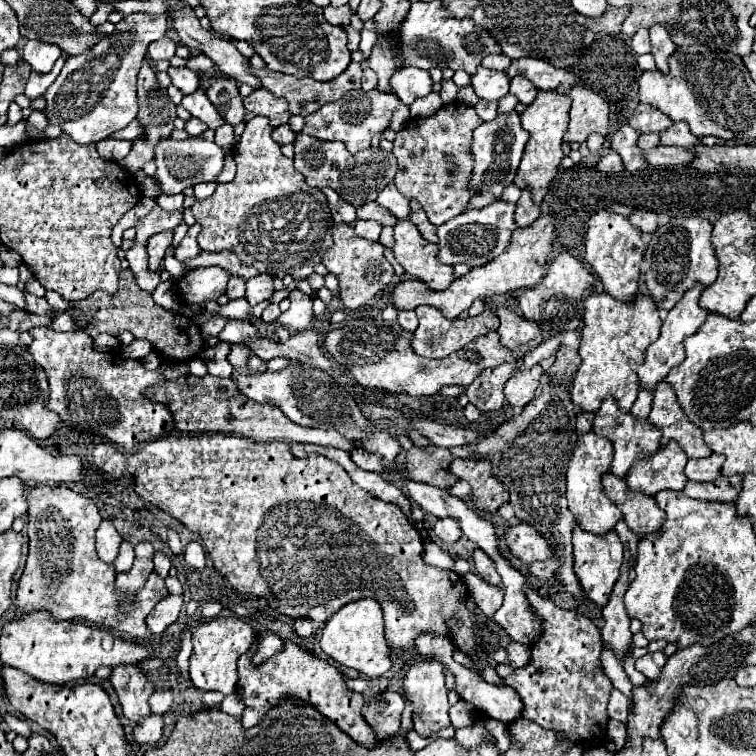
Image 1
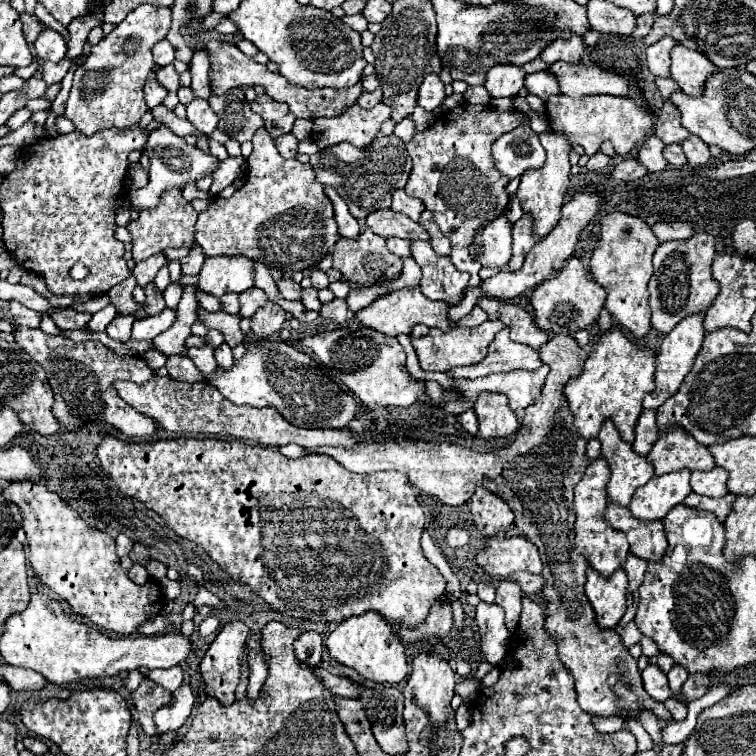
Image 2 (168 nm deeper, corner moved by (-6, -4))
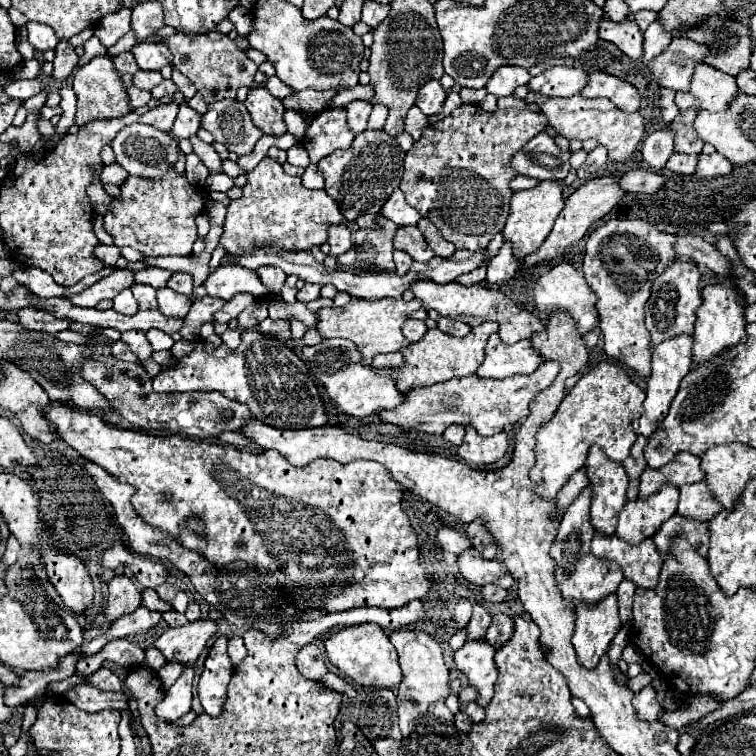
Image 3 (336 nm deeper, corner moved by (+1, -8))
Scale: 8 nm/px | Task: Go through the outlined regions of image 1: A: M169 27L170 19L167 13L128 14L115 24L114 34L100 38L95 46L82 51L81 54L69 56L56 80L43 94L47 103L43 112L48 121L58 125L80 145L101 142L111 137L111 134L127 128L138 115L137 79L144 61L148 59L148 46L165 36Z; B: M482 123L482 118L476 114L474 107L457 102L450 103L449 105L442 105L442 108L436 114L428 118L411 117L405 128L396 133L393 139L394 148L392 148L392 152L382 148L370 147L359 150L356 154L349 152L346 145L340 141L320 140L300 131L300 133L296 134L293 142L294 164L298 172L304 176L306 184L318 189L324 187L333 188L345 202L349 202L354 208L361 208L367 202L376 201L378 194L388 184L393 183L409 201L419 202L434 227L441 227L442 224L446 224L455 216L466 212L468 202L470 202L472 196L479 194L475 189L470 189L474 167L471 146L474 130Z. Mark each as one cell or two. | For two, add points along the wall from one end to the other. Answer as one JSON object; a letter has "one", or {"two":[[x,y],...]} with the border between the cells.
{"A":"one","B":{"two":[[392,152],[396,159],[393,182]]}}

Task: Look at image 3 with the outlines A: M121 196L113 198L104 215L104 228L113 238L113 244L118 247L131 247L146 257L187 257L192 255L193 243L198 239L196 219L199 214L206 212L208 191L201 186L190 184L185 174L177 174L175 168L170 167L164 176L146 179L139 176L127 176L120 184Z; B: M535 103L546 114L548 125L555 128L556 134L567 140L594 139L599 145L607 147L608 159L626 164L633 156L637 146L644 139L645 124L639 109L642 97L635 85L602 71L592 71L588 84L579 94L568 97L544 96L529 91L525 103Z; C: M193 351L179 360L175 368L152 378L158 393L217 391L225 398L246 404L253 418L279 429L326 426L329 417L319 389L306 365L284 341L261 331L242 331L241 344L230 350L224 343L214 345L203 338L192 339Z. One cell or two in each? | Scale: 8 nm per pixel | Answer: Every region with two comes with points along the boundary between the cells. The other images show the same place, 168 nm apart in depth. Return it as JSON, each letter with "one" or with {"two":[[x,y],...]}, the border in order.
{"A":"one","B":{"two":[[580,93],[587,97],[605,97],[623,111],[637,111]]},"C":"one"}

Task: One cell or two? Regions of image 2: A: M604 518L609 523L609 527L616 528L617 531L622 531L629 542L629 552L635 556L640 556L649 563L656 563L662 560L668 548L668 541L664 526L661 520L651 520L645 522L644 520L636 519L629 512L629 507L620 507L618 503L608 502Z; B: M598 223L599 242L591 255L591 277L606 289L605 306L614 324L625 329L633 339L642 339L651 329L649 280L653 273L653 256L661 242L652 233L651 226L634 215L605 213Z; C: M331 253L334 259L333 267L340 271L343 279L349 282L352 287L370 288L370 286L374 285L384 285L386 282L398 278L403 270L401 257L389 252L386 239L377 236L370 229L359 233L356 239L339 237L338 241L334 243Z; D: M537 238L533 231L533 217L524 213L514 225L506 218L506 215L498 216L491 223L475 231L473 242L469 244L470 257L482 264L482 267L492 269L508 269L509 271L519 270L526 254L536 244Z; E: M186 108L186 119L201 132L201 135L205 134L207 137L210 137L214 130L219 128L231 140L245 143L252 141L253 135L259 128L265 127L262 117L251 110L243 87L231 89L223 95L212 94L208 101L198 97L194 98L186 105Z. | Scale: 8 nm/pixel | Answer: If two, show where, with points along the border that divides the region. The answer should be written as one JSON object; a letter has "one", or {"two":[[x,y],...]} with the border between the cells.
{"A":"one","B":"one","C":"one","D":{"two":[[513,225],[511,228],[512,252],[505,267]]},"E":{"two":[[207,101],[207,104],[216,115],[218,127]]}}

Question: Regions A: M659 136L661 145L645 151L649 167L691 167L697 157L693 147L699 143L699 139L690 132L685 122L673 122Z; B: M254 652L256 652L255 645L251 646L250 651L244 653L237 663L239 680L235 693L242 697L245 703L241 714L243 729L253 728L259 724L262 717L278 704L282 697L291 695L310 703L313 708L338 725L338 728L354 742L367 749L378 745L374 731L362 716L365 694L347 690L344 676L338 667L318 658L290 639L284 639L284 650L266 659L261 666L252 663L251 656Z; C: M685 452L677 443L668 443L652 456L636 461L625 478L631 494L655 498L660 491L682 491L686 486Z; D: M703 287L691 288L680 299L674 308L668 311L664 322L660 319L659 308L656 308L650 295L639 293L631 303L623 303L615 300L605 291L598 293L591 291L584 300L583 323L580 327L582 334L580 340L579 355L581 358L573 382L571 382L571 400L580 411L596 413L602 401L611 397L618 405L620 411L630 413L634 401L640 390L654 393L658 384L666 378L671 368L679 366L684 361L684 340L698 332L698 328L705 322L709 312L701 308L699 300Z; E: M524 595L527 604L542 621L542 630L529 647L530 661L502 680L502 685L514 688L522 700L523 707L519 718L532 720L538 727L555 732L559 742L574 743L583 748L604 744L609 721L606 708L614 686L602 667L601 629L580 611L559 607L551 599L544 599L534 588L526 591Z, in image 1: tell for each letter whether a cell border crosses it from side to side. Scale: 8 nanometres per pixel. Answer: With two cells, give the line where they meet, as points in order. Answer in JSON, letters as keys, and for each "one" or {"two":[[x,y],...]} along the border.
{"A":{"two":[[661,145],[676,145],[692,149]]},"B":"one","C":"one","D":{"two":[[663,322],[659,335],[645,350],[643,362],[636,369],[637,383],[640,389]]},"E":"one"}

